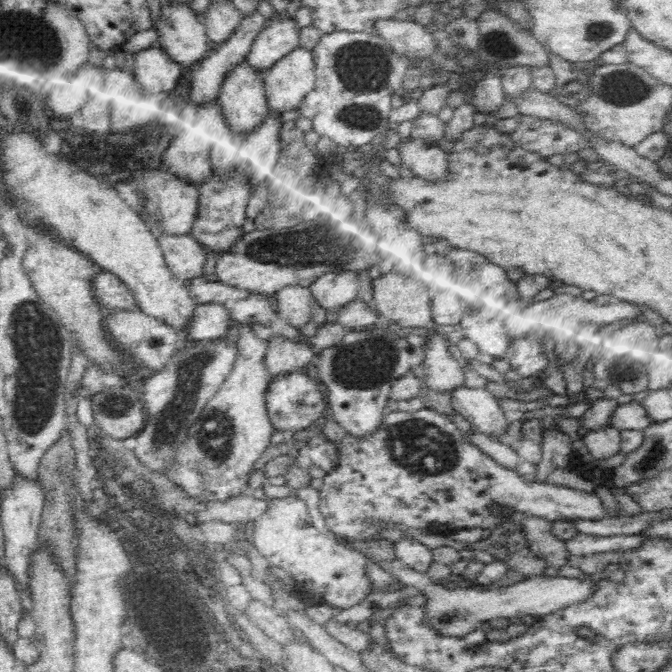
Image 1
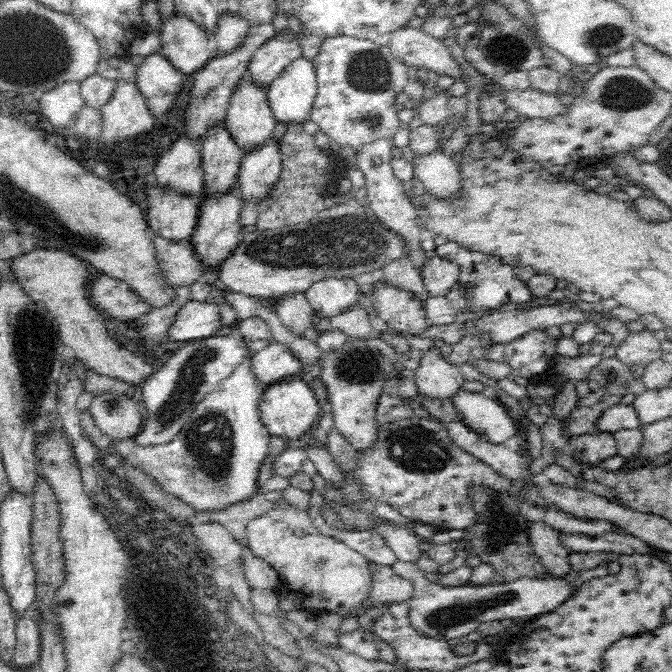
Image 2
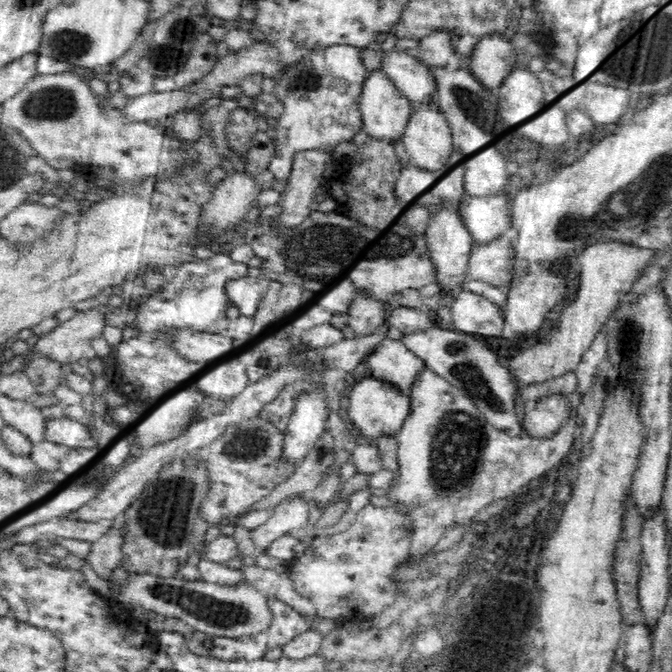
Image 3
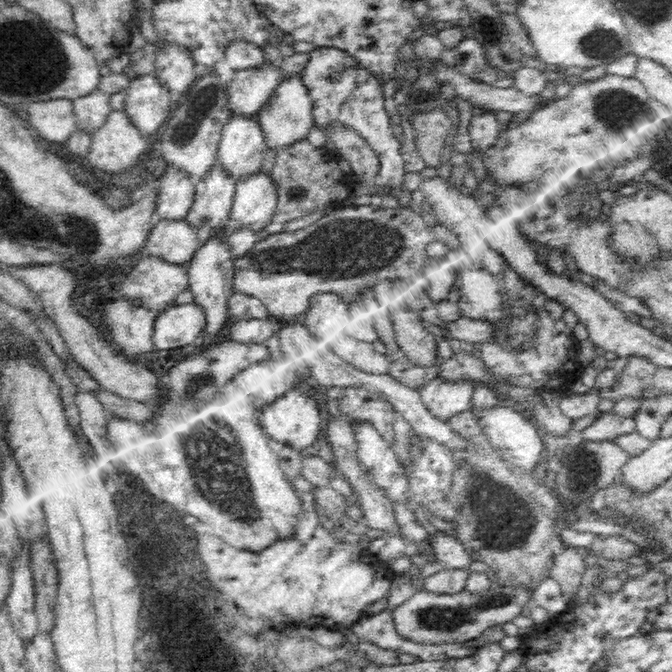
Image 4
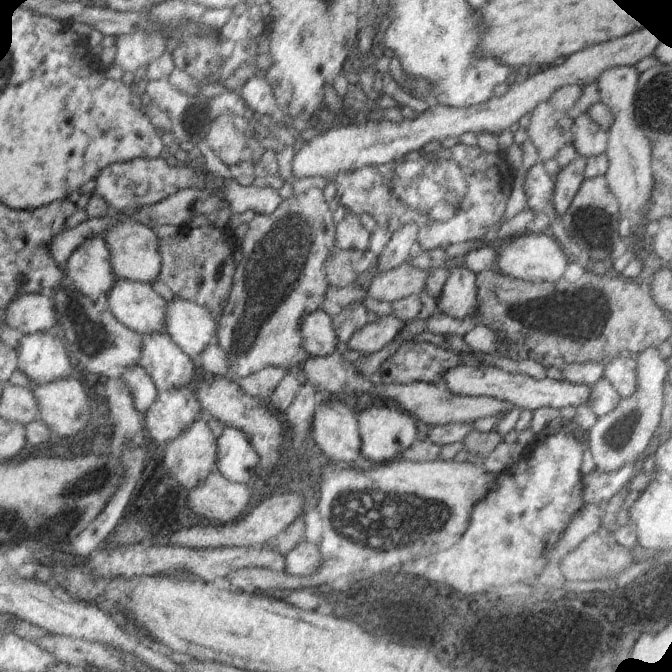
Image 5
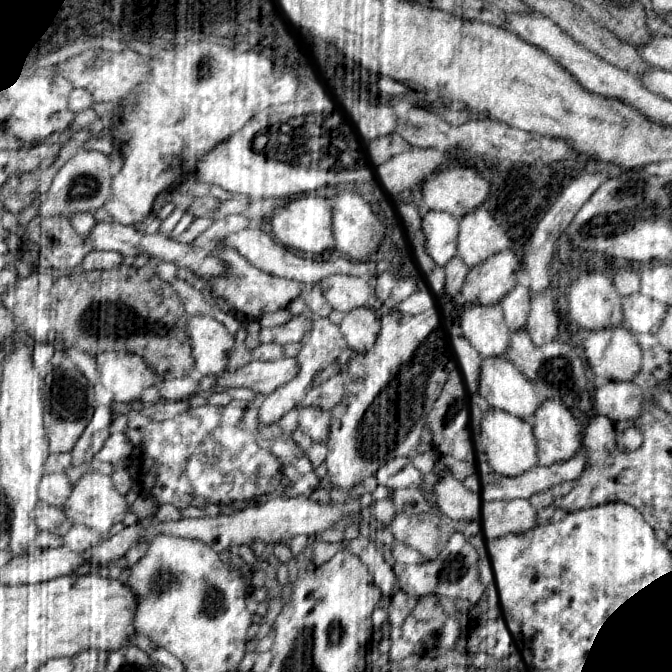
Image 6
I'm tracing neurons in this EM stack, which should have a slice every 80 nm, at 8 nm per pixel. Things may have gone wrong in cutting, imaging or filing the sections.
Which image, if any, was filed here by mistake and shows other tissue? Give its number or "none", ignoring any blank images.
none

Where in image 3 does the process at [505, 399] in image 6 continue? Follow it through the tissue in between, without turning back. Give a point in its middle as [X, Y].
[427, 139]

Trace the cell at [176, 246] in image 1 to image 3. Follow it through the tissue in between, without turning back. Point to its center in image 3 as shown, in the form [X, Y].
[495, 263]

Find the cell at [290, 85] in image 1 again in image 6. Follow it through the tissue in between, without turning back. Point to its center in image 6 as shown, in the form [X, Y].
[509, 446]

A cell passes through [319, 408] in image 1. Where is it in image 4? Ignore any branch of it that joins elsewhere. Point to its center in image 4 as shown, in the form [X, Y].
[295, 421]

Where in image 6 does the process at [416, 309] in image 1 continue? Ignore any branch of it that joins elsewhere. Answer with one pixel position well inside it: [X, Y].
[263, 378]

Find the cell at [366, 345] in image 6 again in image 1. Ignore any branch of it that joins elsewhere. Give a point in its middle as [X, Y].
[334, 292]

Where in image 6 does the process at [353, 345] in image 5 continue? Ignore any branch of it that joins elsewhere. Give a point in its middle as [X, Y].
[292, 331]

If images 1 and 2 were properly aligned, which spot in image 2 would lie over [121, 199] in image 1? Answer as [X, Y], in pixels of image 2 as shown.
[116, 197]

